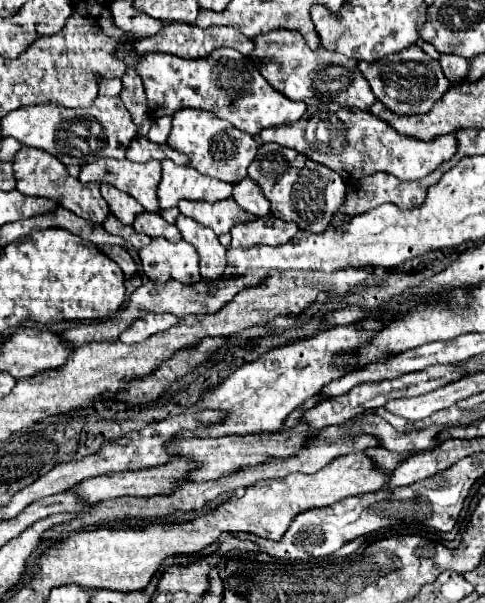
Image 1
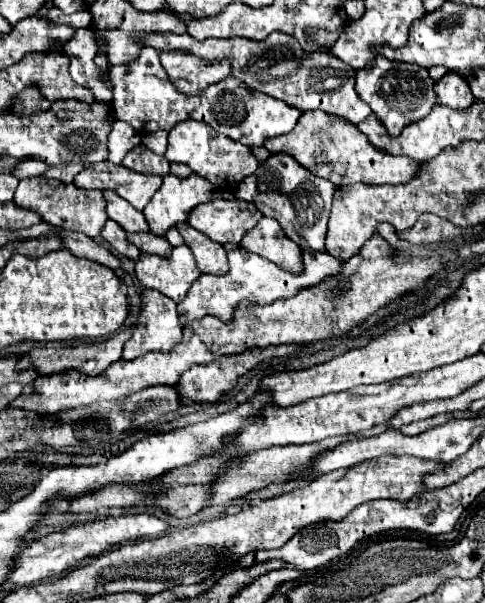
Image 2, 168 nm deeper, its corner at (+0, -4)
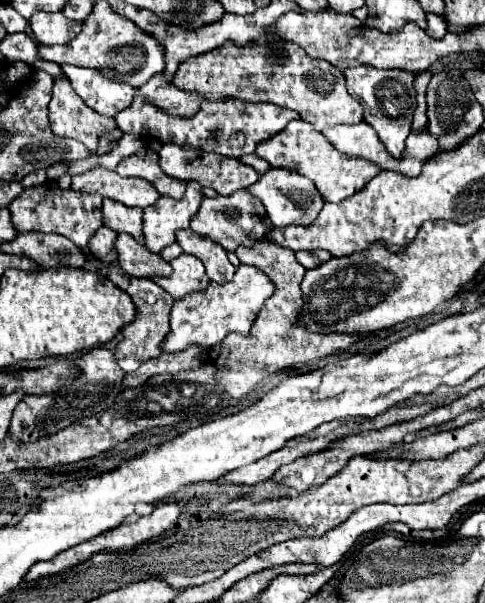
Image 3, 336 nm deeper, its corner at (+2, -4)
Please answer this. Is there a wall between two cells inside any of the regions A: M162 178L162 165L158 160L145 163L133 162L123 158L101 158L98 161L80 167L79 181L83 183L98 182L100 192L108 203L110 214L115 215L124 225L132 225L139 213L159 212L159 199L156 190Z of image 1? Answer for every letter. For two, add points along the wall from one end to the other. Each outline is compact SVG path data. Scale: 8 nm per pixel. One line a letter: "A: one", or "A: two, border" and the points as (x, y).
A: two, border (100, 184), (108, 183), (123, 190), (133, 197), (144, 210)

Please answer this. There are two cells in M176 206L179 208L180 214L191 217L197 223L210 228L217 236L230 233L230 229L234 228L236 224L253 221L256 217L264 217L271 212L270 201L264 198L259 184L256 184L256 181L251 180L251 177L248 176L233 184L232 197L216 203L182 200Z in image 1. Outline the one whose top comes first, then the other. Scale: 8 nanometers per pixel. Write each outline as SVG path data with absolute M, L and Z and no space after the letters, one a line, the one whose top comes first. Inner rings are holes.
M247 176L233 184L232 196L239 206L253 216L264 217L271 212L270 201L264 198L259 184L256 184L255 180L251 180L251 177Z
M233 196L216 203L182 200L176 206L180 214L210 228L217 236L230 233L236 224L256 219L256 216L239 206Z

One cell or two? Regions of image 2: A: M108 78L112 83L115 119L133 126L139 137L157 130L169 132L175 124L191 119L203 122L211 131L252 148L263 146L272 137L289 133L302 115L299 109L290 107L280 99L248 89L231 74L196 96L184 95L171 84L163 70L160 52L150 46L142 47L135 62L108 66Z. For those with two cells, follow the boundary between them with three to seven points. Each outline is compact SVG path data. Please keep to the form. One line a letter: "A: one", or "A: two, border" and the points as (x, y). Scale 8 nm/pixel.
A: one

